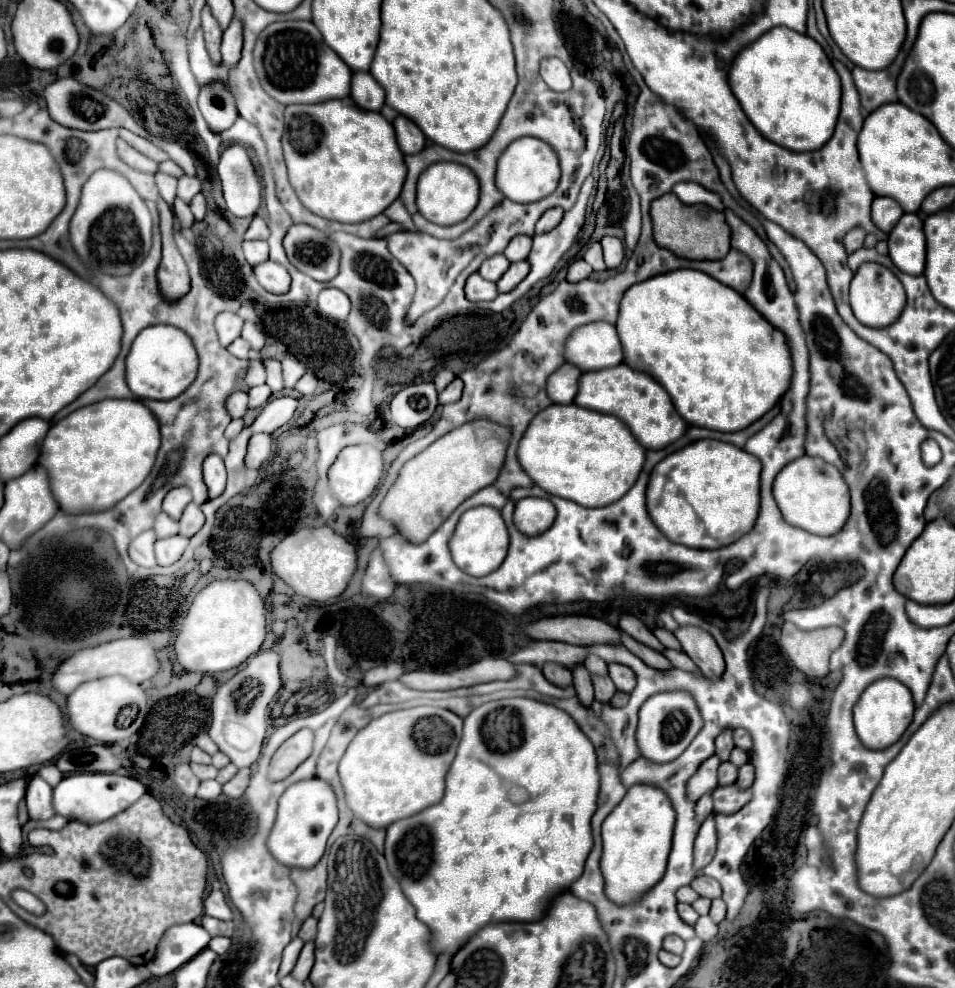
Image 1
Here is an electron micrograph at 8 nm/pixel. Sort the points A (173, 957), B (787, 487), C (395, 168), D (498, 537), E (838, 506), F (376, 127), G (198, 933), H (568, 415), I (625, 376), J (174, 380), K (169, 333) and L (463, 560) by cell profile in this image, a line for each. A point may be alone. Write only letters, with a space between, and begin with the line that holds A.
A G
B E
C F
D L
H
I
J K

